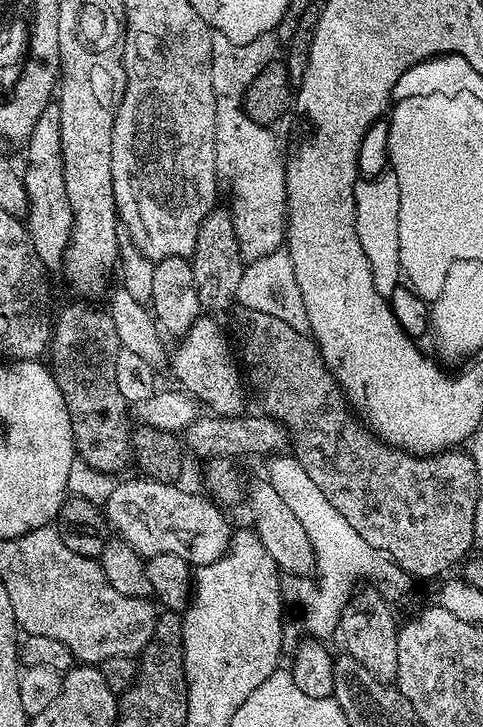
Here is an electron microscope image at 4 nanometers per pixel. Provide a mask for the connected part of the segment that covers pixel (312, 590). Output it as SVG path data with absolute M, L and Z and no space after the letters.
M277 454L267 461L268 472L266 478L278 490L278 495L290 511L297 516L298 522L306 530L310 537L310 546L314 546L316 555L316 571L314 579L296 578L291 581L290 600L297 604L296 612L304 623L304 628L316 638L328 638L324 636L336 636L340 626L340 611L348 604L352 597L355 580L364 580L371 587L377 588L384 595L385 600L397 602L408 592L410 577L401 570L382 550L374 550L330 502L326 502L326 494L310 482L310 474L302 470L300 461L292 454Z

